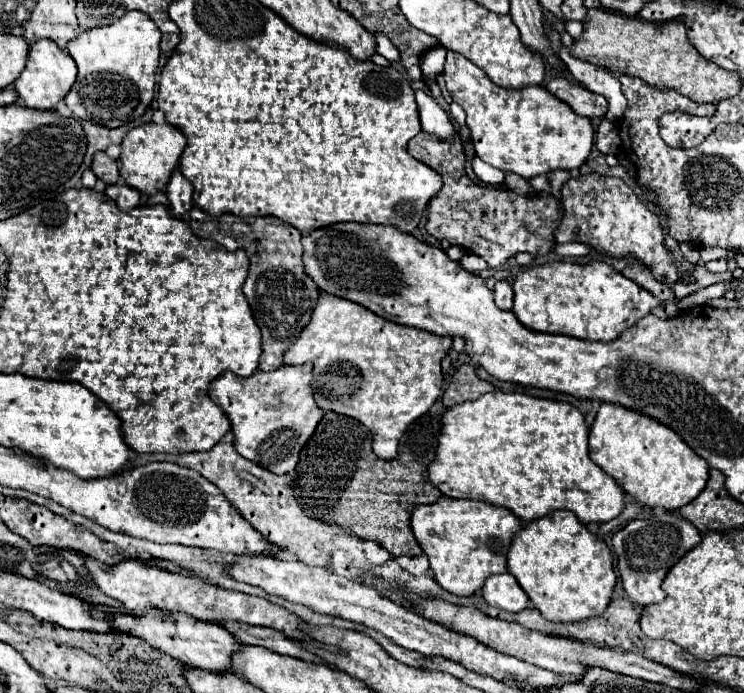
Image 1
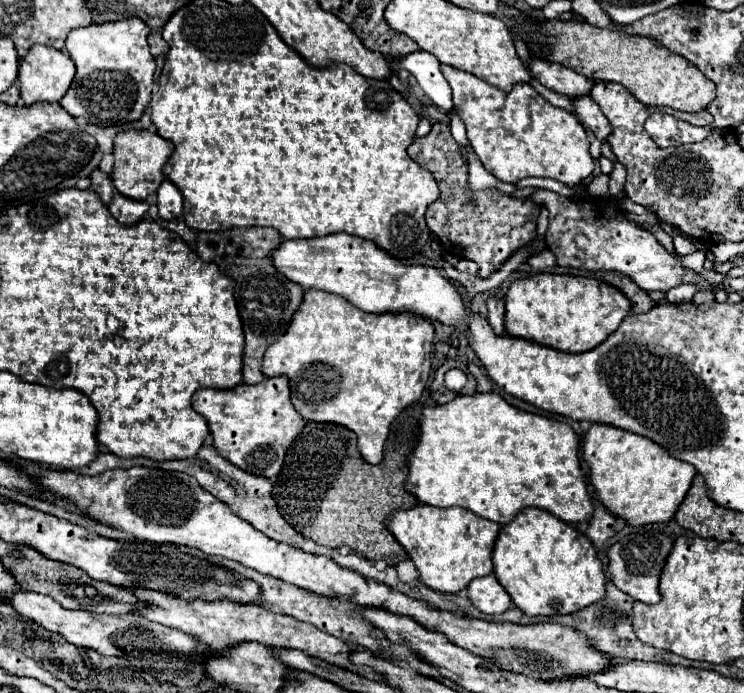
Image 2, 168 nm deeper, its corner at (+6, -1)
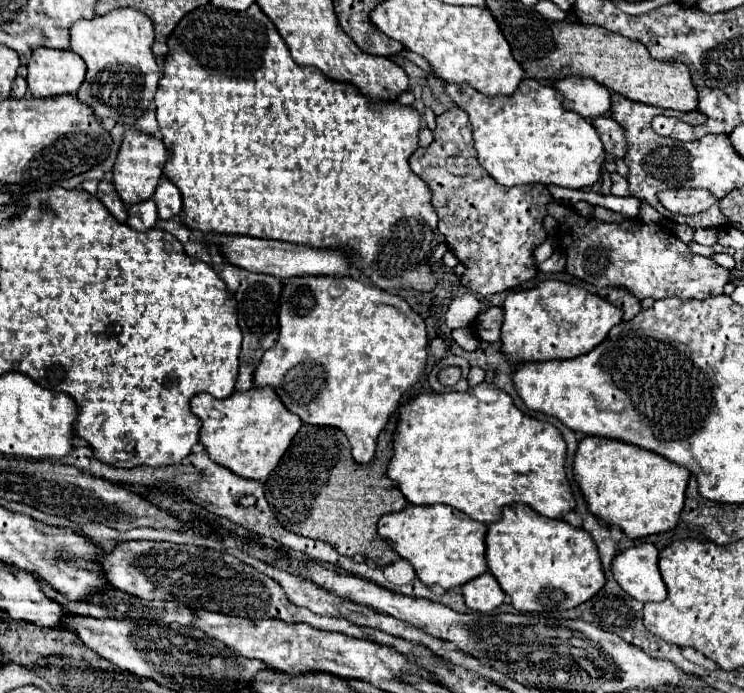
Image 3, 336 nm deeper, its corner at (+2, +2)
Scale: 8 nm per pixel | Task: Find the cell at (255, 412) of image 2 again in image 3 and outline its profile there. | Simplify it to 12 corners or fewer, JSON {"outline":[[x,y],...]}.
{"outline":[[272,387],[190,401],[212,461],[266,479],[302,419]]}

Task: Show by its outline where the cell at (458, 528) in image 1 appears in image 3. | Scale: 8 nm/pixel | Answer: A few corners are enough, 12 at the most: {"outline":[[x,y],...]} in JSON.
{"outline":[[408,505],[378,535],[418,579],[452,589],[488,571],[488,525]]}

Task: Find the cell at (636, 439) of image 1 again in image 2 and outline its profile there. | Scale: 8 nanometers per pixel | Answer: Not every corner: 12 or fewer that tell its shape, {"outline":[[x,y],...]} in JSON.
{"outline":[[592,424],[582,460],[630,526],[670,522],[696,470]]}

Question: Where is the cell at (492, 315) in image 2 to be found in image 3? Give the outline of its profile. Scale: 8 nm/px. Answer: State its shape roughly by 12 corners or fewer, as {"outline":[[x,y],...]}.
{"outline":[[490,307],[474,321],[474,331],[488,343],[498,343],[502,307]]}

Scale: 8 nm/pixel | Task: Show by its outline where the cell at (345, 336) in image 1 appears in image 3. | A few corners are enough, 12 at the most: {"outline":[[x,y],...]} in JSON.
{"outline":[[362,279],[284,285],[256,367],[358,463],[426,369],[426,323]]}

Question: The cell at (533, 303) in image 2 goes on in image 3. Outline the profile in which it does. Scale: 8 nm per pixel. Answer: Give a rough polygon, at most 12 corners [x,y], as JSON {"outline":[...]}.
{"outline":[[558,279],[510,293],[502,353],[572,359],[624,315]]}

